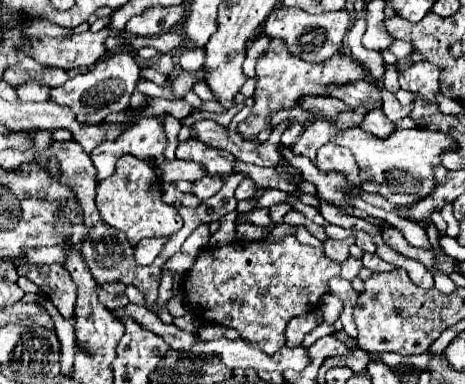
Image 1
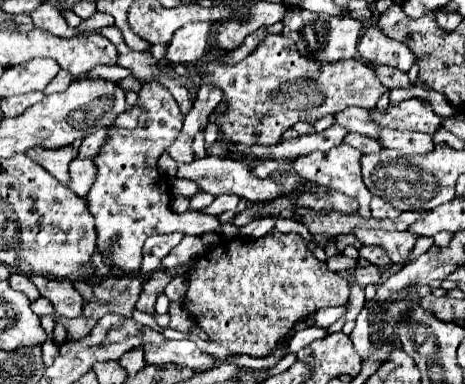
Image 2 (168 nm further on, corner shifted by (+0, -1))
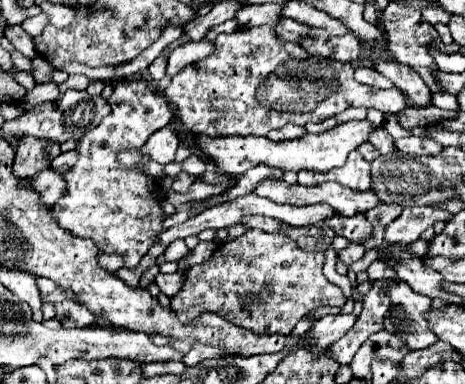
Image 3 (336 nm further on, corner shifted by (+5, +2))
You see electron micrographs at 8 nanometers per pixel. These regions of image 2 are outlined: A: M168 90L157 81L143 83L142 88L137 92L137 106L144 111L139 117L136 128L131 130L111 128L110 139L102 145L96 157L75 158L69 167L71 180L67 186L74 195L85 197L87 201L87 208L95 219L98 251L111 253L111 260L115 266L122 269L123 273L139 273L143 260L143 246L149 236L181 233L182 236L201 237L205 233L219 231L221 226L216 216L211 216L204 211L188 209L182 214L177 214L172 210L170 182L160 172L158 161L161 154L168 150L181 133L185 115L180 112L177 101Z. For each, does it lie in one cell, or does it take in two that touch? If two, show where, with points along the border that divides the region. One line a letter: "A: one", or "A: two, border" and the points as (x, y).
A: two, border (95, 157), (94, 165), (97, 168), (97, 173), (85, 197)

